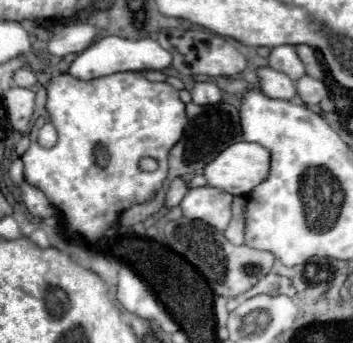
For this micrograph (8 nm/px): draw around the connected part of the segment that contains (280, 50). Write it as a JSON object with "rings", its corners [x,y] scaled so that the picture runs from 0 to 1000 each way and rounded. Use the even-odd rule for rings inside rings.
{"rings":[[[785,134],[768,146],[762,157],[762,192],[807,210],[824,233],[847,233],[853,222],[864,222],[864,192],[853,187],[836,134]]]}

